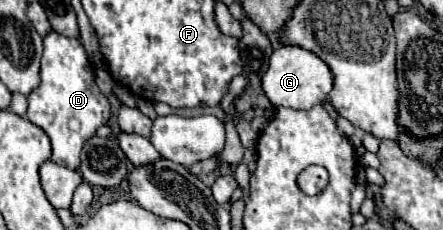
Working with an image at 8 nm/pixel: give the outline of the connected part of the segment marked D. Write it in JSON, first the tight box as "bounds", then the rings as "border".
{"bounds":[25,31,111,169],"border":[[[51,31],[43,37],[43,45],[41,83],[29,93],[29,109],[25,117],[41,127],[51,139],[51,161],[67,169],[77,169],[83,143],[95,135],[97,127],[107,123],[111,105],[95,85],[93,67],[79,39],[63,37]]]}

